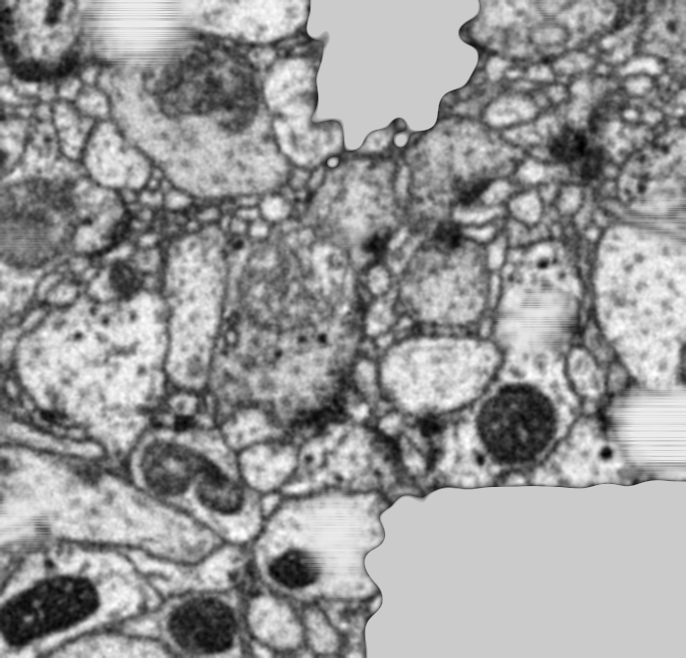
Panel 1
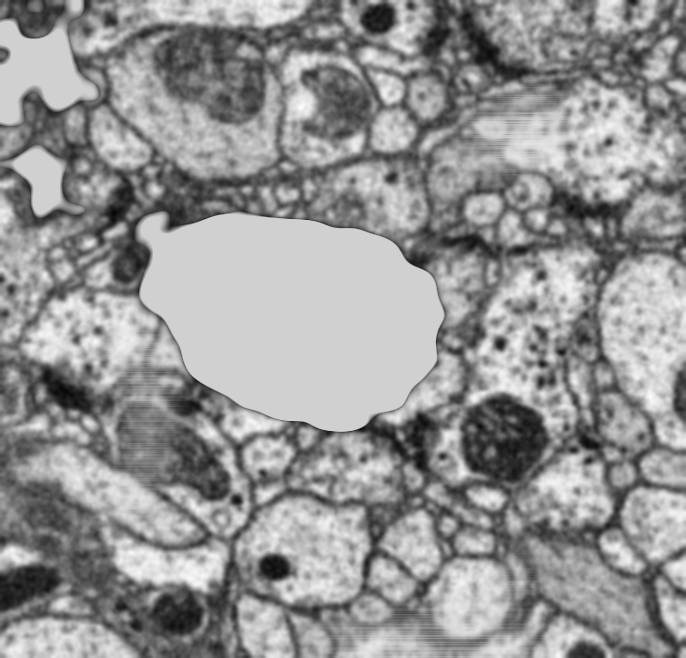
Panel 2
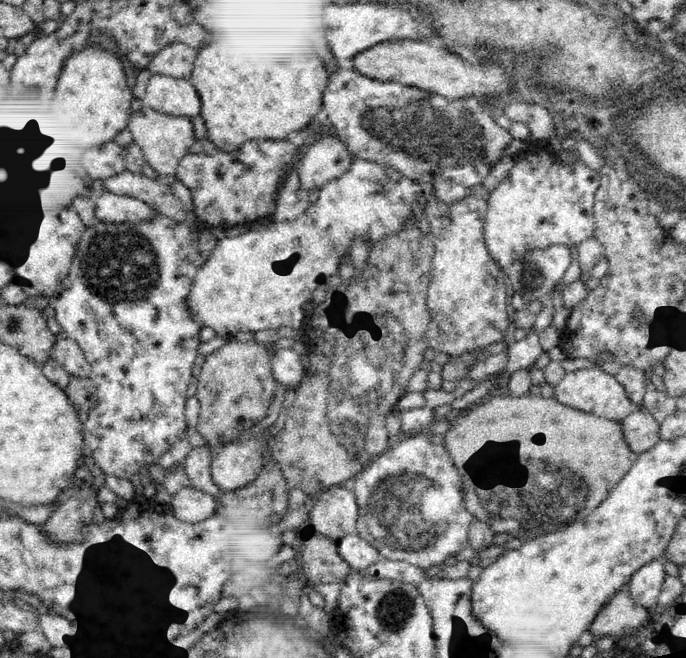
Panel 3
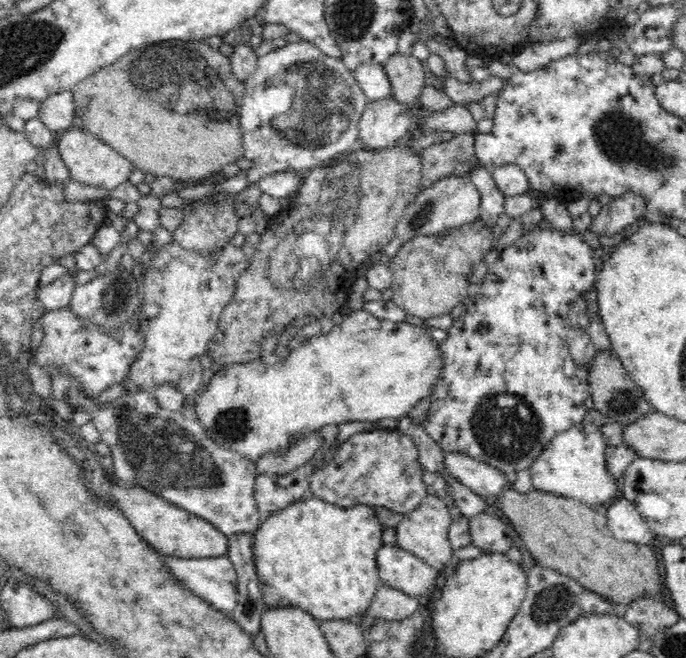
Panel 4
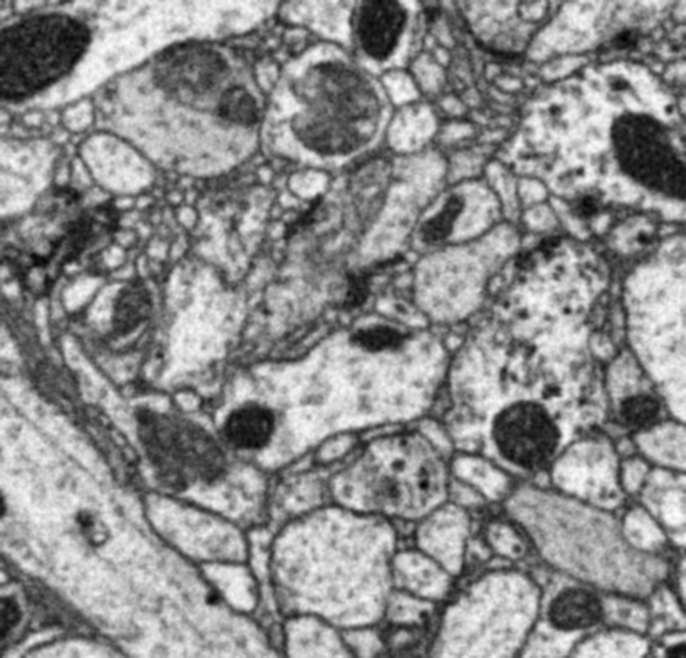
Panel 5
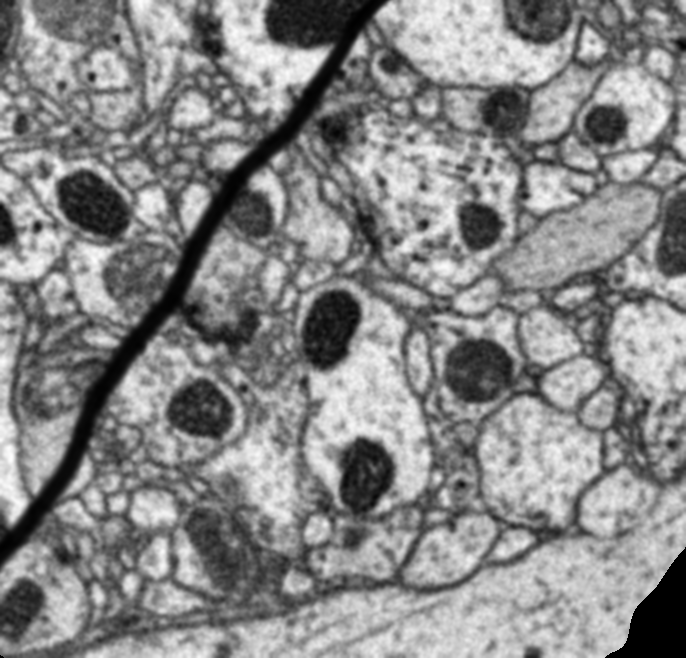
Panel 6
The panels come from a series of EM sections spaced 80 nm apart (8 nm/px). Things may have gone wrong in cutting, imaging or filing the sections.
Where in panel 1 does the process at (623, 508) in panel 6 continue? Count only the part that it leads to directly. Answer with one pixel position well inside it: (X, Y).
(271, 618)

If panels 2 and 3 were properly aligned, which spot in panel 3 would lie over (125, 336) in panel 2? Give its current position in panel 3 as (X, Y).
(506, 218)

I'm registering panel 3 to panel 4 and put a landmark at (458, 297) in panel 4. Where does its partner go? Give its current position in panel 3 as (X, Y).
(207, 374)

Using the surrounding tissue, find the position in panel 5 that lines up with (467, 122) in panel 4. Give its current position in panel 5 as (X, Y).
(494, 130)

